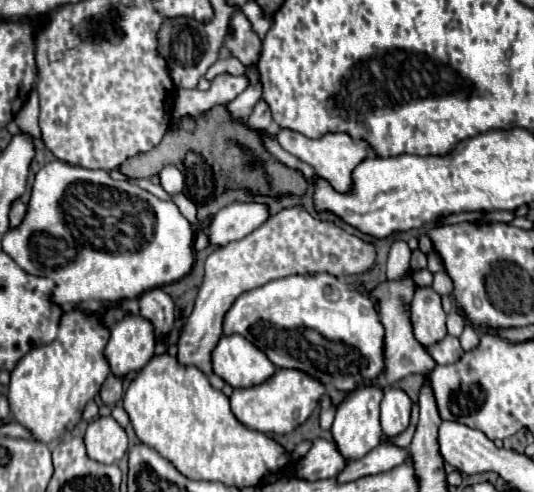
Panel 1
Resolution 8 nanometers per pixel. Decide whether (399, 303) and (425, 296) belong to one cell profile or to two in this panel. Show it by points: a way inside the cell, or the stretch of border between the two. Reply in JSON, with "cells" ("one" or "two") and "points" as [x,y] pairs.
{"cells":"two","points":[[417,287],[410,305],[410,317],[412,320],[414,335],[416,336],[416,339],[423,346],[425,346],[425,348],[427,348]]}

